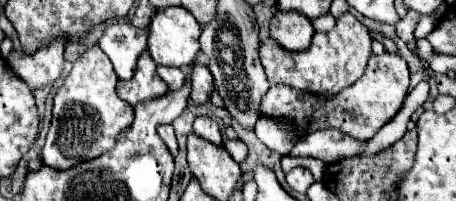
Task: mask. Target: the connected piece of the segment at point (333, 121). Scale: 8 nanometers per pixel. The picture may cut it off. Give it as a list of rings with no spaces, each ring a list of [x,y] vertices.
[[[381,53],[381,55],[371,55],[363,77],[349,89],[343,89],[333,99],[319,99],[317,95],[307,95],[305,91],[293,89],[291,85],[271,85],[271,89],[265,93],[261,101],[261,113],[265,117],[293,121],[299,127],[301,135],[307,135],[311,131],[325,129],[325,127],[335,127],[359,141],[367,141],[389,119],[393,119],[393,115],[403,105],[403,99],[408,94],[409,86],[410,71],[407,61],[399,55]]]

